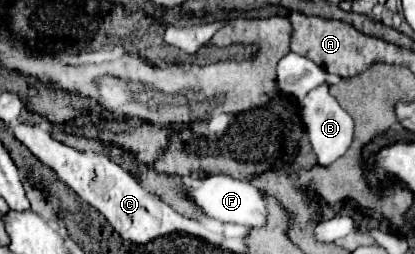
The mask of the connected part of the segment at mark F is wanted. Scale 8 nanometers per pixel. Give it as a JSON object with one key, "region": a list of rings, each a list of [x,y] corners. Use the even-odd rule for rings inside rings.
{"region":[[[203,174],[199,180],[193,180],[191,184],[187,184],[185,192],[191,196],[197,208],[209,218],[215,218],[219,222],[243,224],[247,228],[265,224],[265,198],[263,198],[265,192],[261,192],[249,182],[235,180],[223,174]]]}

